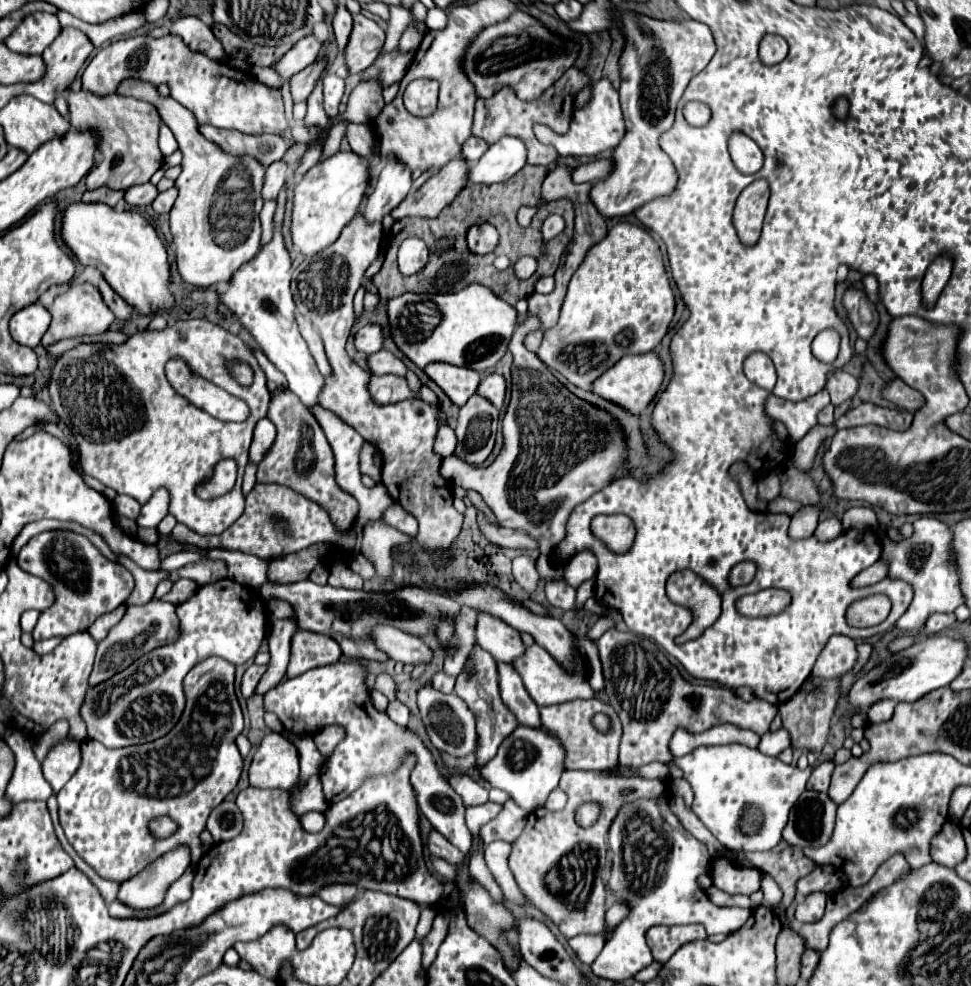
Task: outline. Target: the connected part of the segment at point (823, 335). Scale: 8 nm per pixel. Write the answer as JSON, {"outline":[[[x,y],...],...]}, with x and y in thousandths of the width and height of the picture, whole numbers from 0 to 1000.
{"outline":[[[860,334],[846,336],[837,346],[837,360],[848,368],[858,368],[864,356],[864,338]]]}

